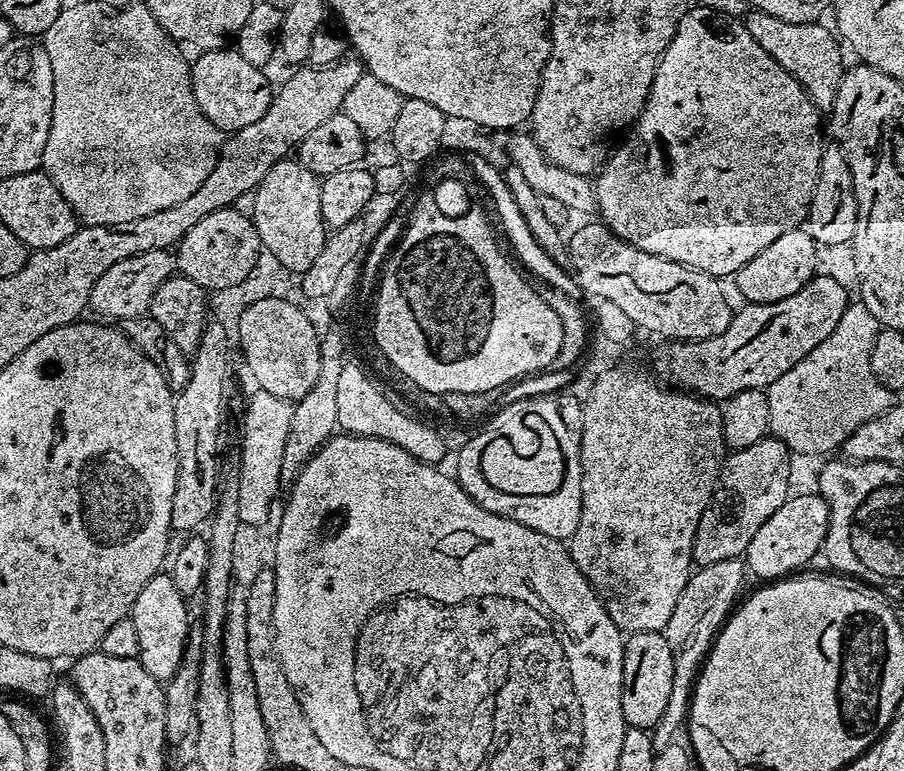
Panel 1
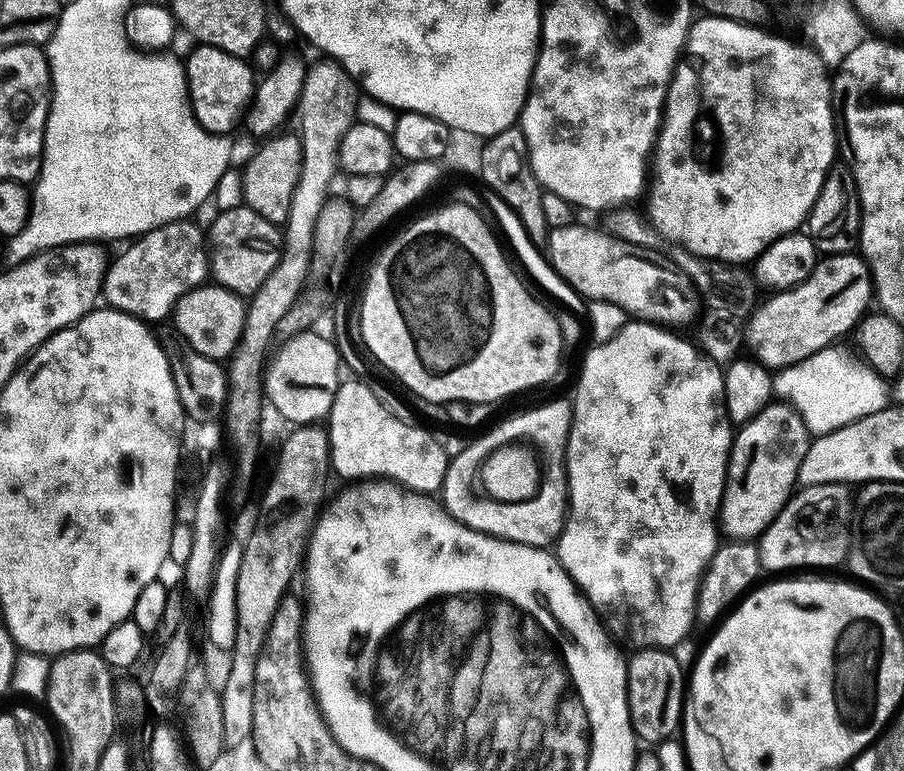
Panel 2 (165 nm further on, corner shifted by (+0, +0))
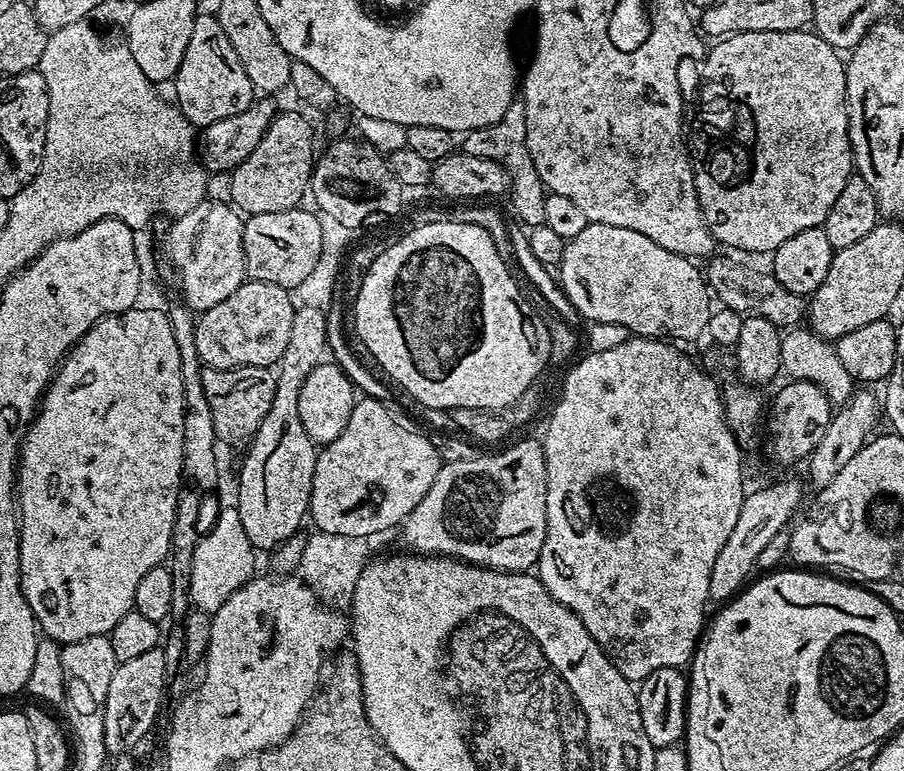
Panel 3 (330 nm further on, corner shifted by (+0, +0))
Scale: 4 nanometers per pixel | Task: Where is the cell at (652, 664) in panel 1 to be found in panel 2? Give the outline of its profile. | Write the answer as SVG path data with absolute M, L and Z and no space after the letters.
M642 648L631 653L628 660L628 709L630 722L636 732L637 741L648 746L659 746L662 741L675 737L682 724L682 713L686 699L686 672L680 669L671 651L662 648Z

